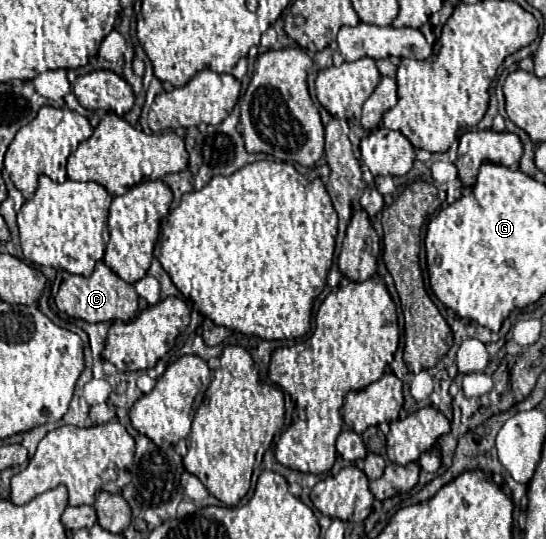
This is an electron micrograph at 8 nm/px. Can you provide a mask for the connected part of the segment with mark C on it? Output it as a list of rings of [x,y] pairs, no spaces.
[[[103,261],[95,265],[95,271],[89,277],[83,275],[71,275],[67,281],[61,283],[55,303],[59,311],[89,321],[89,323],[99,323],[99,321],[125,321],[129,323],[137,315],[137,301],[139,295],[135,293],[135,287],[127,281],[123,281],[119,275],[115,275]]]

